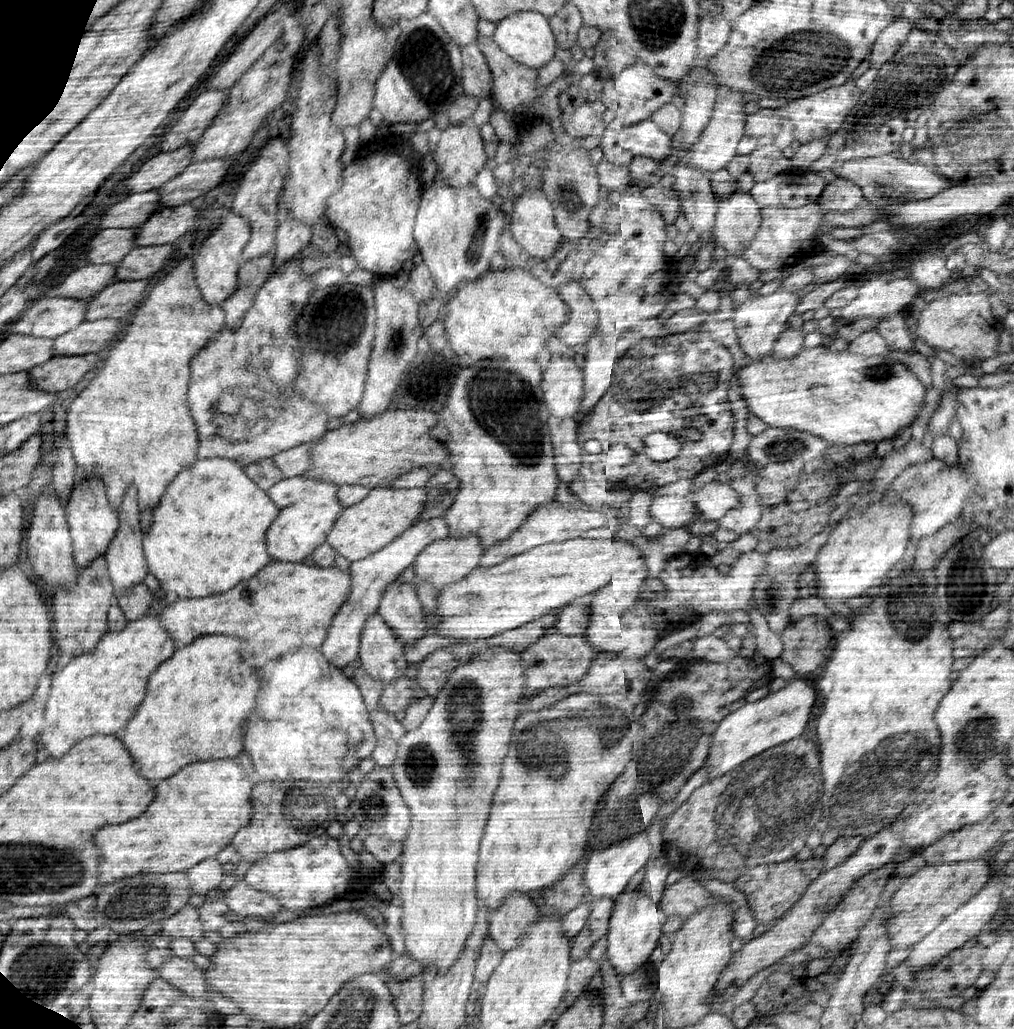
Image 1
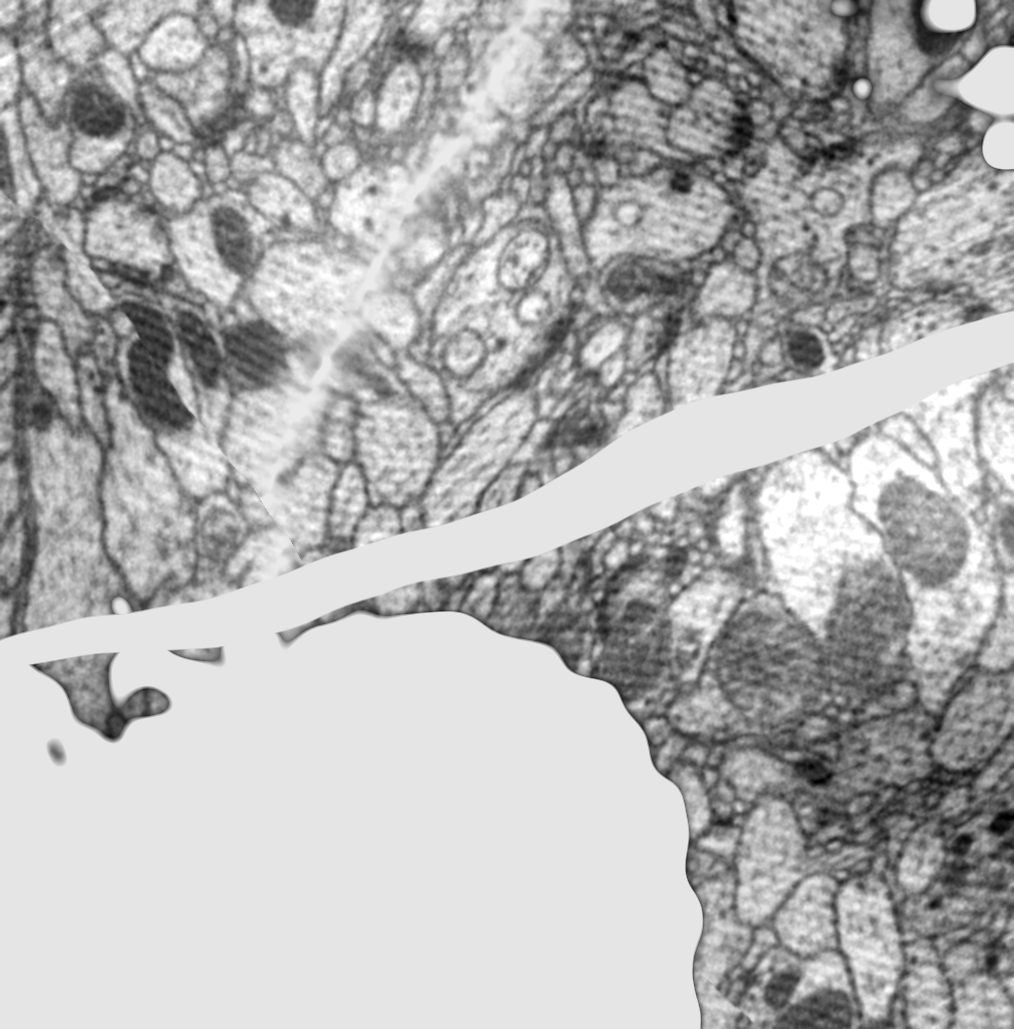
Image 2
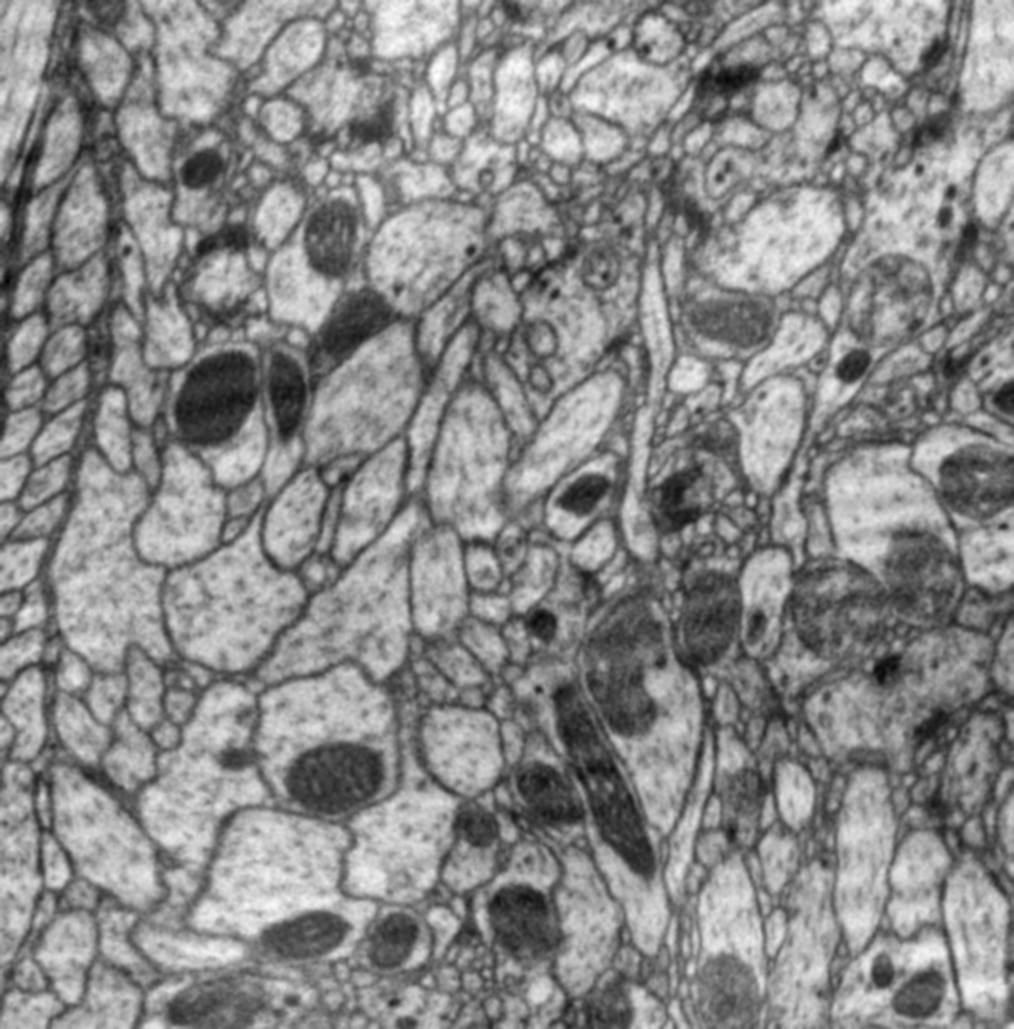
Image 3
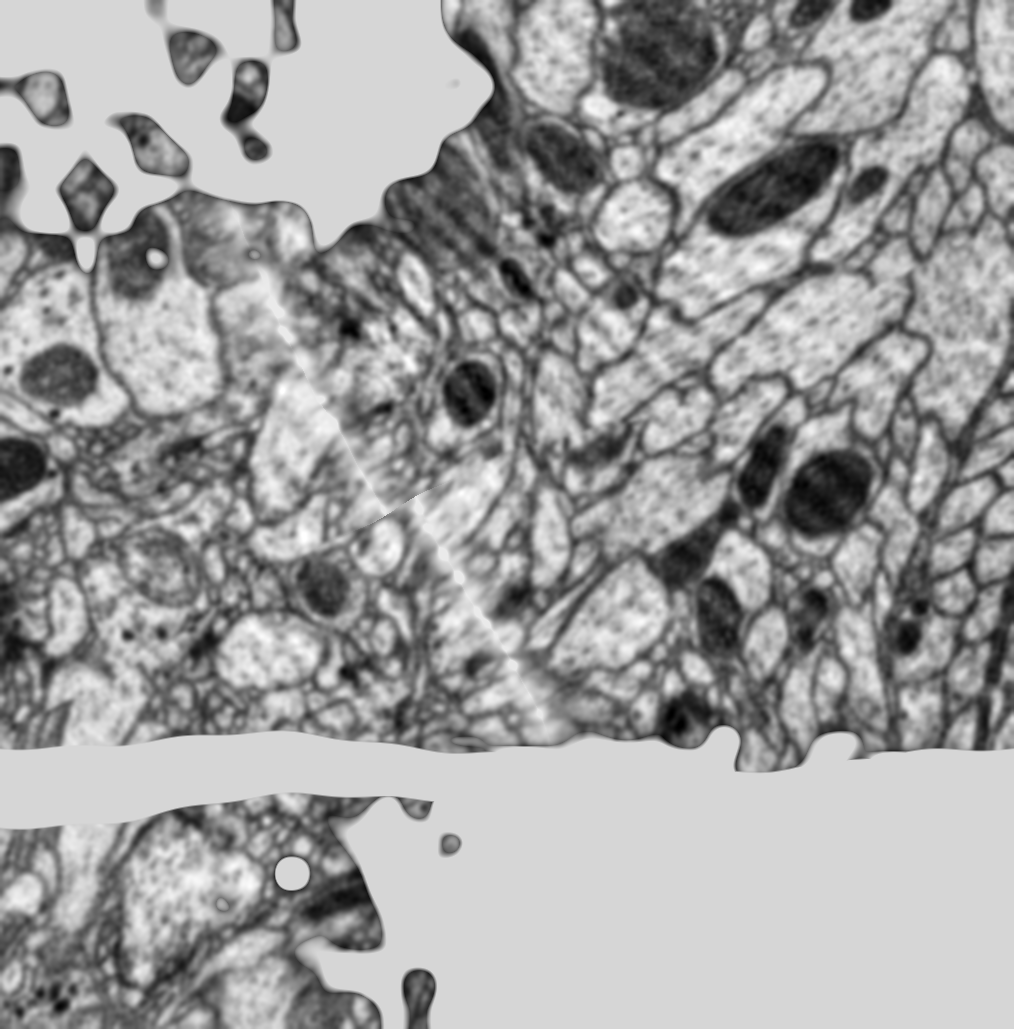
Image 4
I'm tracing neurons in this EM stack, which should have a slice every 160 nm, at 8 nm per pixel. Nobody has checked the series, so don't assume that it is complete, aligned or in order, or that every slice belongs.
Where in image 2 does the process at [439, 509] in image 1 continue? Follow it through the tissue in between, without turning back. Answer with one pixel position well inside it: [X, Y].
[338, 439]

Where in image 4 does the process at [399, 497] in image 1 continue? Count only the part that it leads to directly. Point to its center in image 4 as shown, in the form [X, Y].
[685, 412]

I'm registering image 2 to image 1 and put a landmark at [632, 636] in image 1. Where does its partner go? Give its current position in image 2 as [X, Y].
[569, 570]

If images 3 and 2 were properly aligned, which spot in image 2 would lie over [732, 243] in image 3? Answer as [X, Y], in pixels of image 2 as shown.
[648, 208]

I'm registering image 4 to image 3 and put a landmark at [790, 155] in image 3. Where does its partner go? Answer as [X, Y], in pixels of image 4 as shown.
[285, 715]

